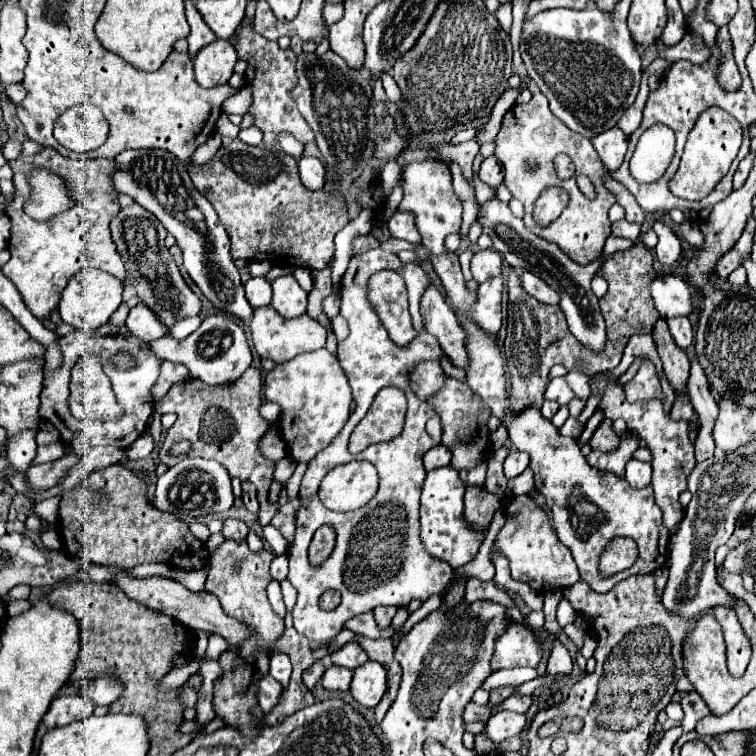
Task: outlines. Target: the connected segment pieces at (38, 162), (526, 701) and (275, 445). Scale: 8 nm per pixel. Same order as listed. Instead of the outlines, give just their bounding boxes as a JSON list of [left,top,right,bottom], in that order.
[[2,150,124,318],[492,696,532,712],[260,430,286,462]]

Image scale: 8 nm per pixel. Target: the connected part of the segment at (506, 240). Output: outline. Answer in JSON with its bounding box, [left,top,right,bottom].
[480,198,606,350]

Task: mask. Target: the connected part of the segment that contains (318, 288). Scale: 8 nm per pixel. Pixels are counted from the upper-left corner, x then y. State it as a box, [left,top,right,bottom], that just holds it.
[308,268,336,354]

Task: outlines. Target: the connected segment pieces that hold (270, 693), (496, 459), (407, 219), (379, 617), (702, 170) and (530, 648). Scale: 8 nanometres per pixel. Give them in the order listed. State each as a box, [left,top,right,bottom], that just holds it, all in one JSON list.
[[258,676,284,714],[484,447,510,494],[388,212,420,244],[374,606,396,628],[670,108,742,200],[490,622,544,670]]

